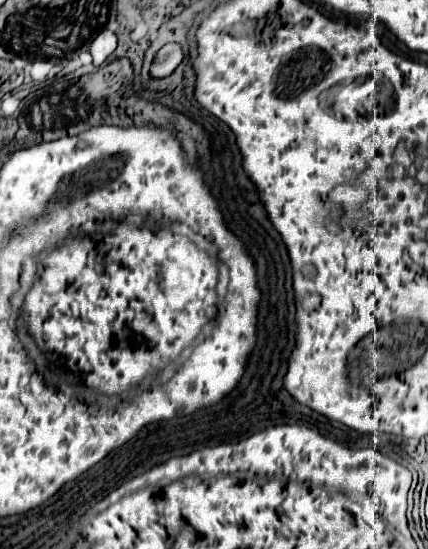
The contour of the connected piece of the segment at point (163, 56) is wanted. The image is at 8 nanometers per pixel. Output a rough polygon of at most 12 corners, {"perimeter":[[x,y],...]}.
{"perimeter":[[166,44],[152,60],[150,78],[166,78],[182,62],[178,44]]}

